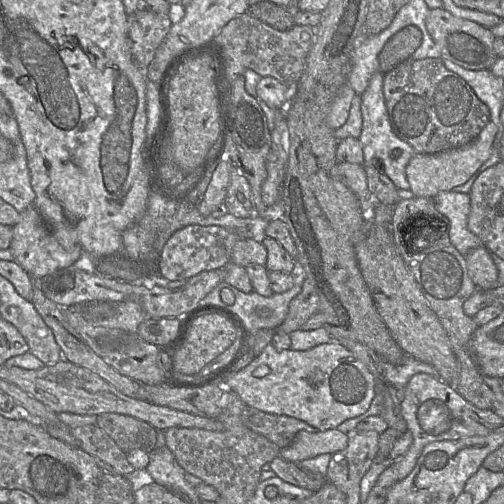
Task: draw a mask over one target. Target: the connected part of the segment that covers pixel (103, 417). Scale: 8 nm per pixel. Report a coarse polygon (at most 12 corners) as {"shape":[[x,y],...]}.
{"shape":[[124,414],[96,425],[126,454],[156,449],[157,429]]}

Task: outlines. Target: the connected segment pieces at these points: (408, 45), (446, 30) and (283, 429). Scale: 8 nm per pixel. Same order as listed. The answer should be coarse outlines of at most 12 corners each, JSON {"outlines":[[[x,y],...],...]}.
{"outlines":[[[414,25],[384,44],[378,60],[388,73],[411,57],[422,42]],[[429,10],[426,26],[446,58],[490,70],[491,28]],[[245,405],[242,422],[279,448],[315,427]]]}

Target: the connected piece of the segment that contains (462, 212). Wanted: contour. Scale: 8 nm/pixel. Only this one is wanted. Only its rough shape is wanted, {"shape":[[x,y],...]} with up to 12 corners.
{"shape":[[441,192],[452,245],[464,257],[483,241],[468,229],[470,195]]}

